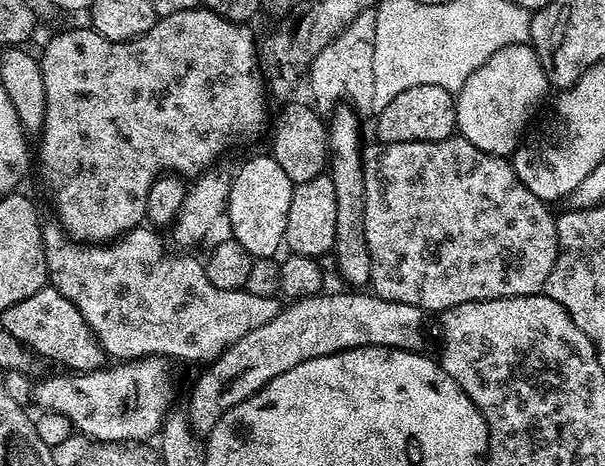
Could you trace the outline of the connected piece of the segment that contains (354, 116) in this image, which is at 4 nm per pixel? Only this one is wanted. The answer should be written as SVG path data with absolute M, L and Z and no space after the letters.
M338 104L329 111L326 137L330 143L328 173L332 188L336 188L336 240L333 257L338 257L338 270L347 287L362 288L370 282L370 253L366 243L366 193L362 167L362 130L358 127L360 115L350 104Z

